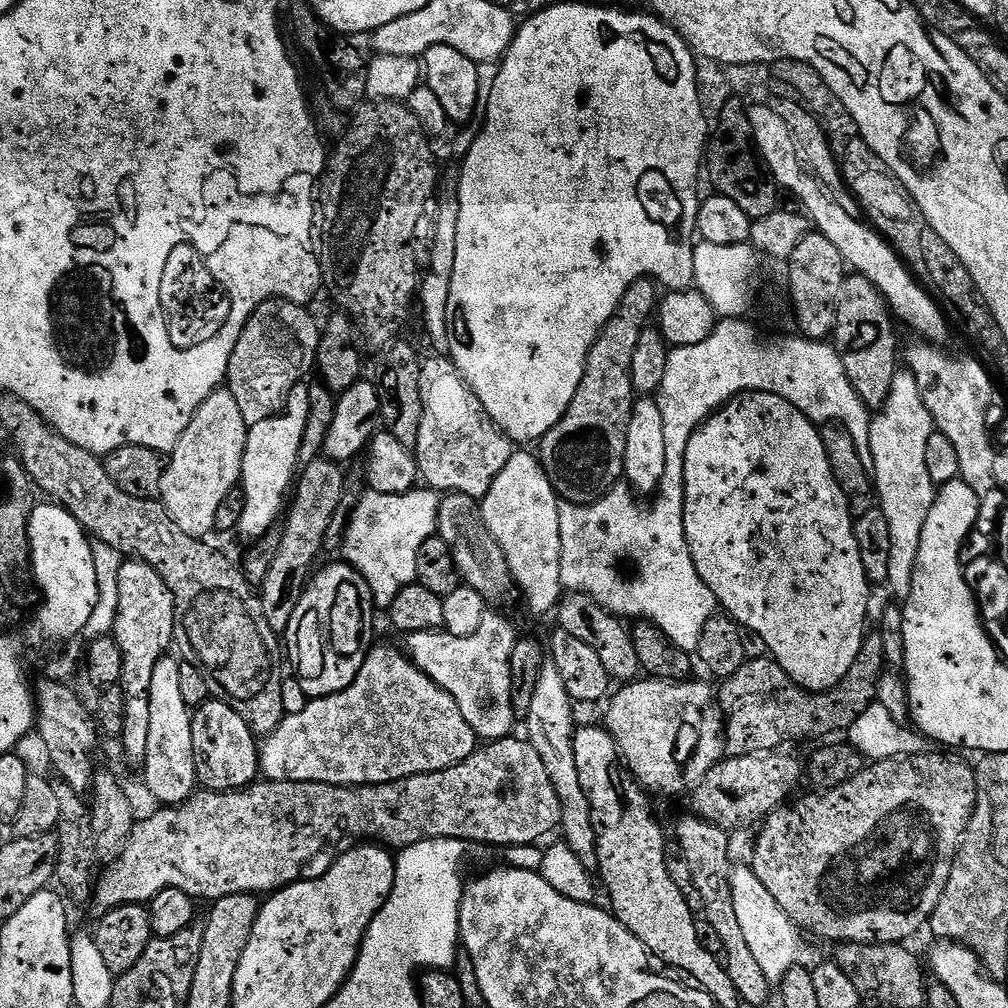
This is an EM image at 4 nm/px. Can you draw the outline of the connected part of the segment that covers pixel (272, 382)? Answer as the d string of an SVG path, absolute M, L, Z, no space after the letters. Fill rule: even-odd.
M266 300L256 305L252 317L246 322L238 338L238 346L234 346L234 354L230 354L226 387L234 394L234 402L238 402L238 410L242 410L242 418L249 426L266 422L283 412L284 403L288 401L294 386L305 379L308 368L316 368L316 351L320 345L322 328L319 323L316 325L315 318L308 311L307 307L292 304L288 300Z

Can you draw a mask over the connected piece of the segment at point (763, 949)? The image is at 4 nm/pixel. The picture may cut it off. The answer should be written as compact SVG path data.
M733 867L730 872L730 890L734 902L734 918L738 918L738 926L742 928L742 938L746 938L746 946L750 946L750 954L754 954L754 962L762 974L768 979L769 985L776 986L782 978L786 978L786 970L797 963L796 935L798 929L790 917L774 902L770 890L758 882L751 867Z

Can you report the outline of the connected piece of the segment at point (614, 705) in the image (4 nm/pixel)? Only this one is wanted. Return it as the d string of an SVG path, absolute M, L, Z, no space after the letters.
M640 678L635 682L625 683L621 688L624 689L616 697L613 695L607 701L606 727L614 738L620 759L624 761L632 777L640 781L641 788L652 794L665 792L668 796L676 796L679 792L695 792L698 786L702 786L706 774L710 774L714 765L719 764L726 756L722 717L718 711L714 688L708 684L699 684L696 678L683 682Z

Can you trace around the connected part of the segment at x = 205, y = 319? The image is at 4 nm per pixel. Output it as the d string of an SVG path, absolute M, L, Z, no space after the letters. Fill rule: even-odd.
M183 244L166 258L166 270L162 270L160 309L164 311L166 330L175 348L193 348L214 338L228 317L229 301L220 293L219 286L212 284L212 276L200 255L199 247Z

